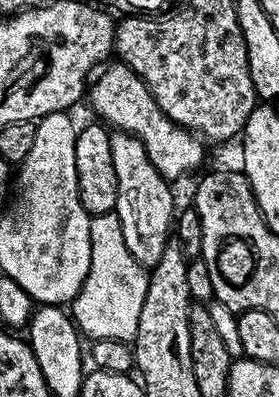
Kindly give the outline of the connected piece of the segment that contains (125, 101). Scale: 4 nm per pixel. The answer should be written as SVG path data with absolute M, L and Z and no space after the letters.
M127 65L119 66L109 66L104 69L109 71L101 70L100 80L98 75L95 82L91 84L92 107L101 115L97 116L109 128L124 131L128 135L133 135L138 141L142 141L152 164L165 179L175 181L179 175L194 170L204 159L205 144L185 127L170 121L170 117L166 117L166 113L158 109L148 86Z

